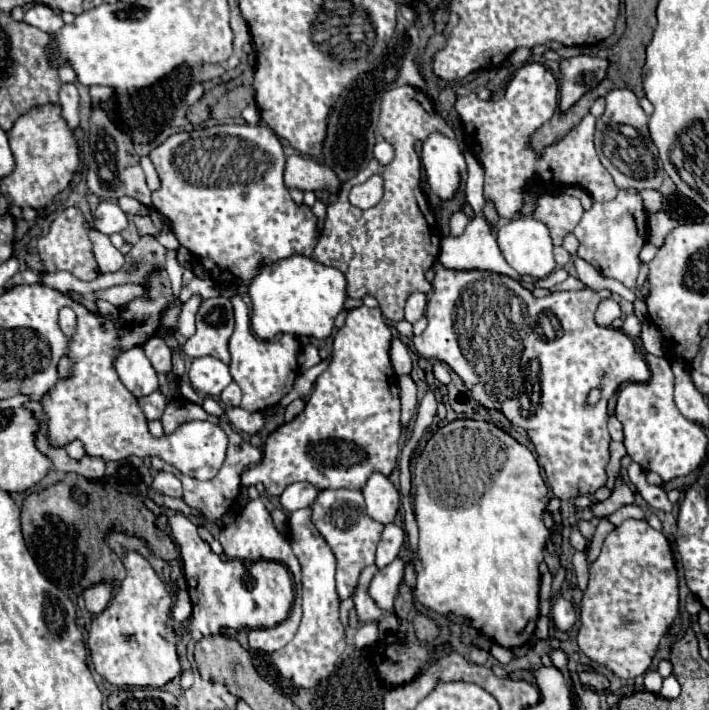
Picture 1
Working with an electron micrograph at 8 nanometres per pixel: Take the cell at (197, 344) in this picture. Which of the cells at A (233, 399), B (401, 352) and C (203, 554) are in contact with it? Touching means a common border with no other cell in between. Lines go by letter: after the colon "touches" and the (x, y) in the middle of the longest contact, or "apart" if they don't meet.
A: apart
B: apart
C: apart

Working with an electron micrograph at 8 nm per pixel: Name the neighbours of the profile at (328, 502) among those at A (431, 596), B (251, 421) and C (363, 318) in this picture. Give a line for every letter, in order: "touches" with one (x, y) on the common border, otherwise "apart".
A: apart
B: apart
C: touches (340, 488)

